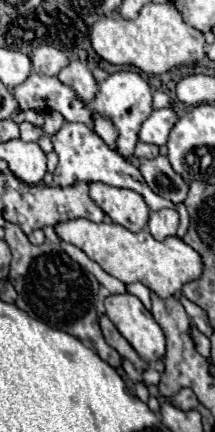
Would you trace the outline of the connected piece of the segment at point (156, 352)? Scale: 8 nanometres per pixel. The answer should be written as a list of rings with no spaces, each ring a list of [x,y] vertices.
[[[110,294],[104,300],[106,316],[118,332],[130,342],[142,360],[148,364],[160,360],[166,352],[164,332],[152,312],[132,294]]]

